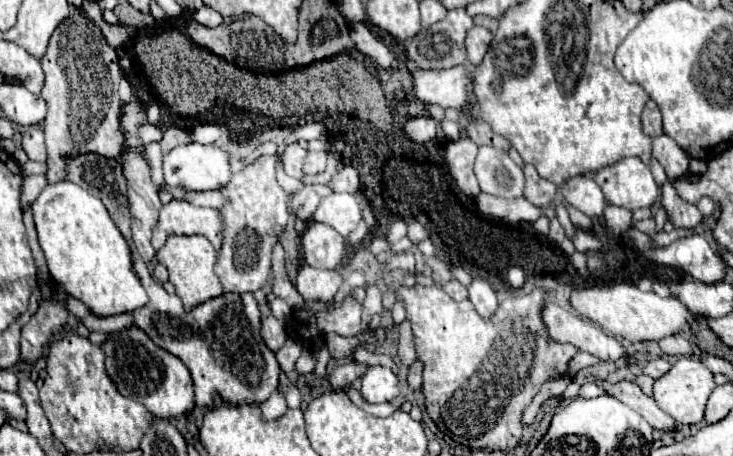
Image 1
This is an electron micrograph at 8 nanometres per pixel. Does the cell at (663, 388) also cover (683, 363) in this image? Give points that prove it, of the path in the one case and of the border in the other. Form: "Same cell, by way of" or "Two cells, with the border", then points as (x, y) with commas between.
Same cell, by way of (677, 378)

